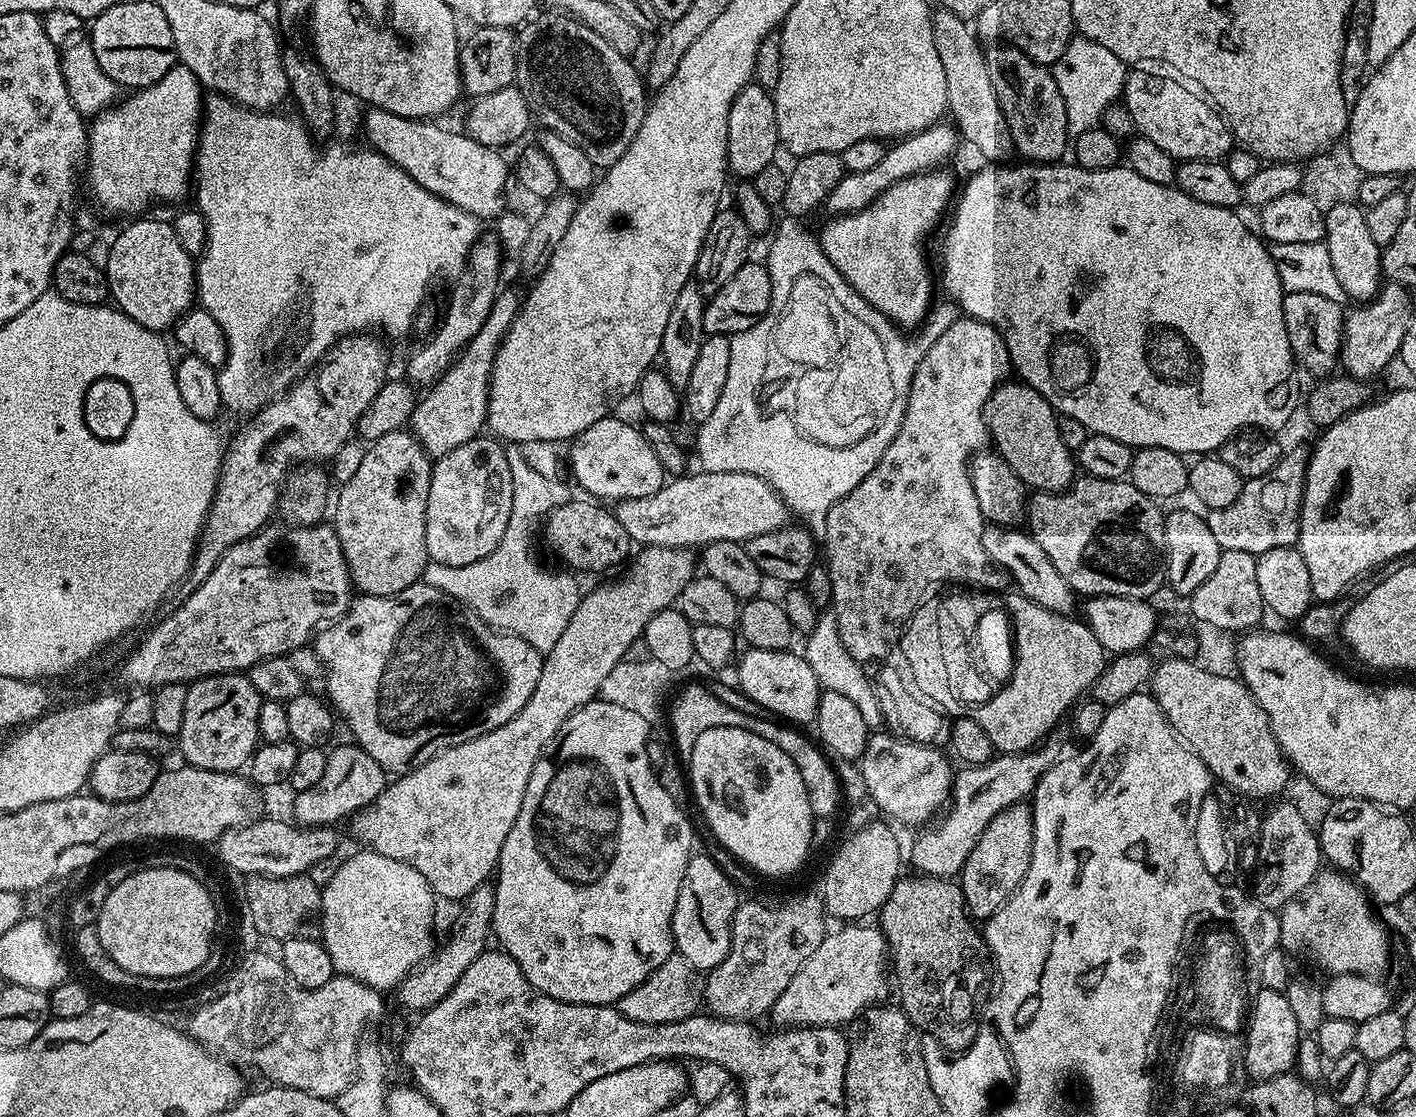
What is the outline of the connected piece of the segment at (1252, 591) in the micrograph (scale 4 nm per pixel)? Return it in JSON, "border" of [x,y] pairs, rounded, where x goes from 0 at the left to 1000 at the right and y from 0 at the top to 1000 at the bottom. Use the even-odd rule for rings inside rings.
{"border":[[[880,492],[862,493],[860,507],[857,507],[855,517],[852,517],[852,521],[838,534],[838,541],[845,560],[857,560],[868,568],[878,568],[886,563],[889,560],[887,558],[894,551],[891,528],[888,528],[887,499]]]}

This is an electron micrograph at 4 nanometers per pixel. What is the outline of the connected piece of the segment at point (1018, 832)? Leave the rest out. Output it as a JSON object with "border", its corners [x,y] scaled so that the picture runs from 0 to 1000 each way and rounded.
{"border":[[[721,718],[708,725],[708,729],[702,729],[702,732],[699,732],[699,739],[694,743],[694,750],[691,750],[688,761],[685,761],[685,768],[682,768],[682,775],[677,785],[684,820],[692,825],[698,825],[720,795],[728,767],[728,722]]]}

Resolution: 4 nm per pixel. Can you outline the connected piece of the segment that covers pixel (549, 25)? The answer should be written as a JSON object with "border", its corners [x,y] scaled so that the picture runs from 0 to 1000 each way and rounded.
{"border":[[[403,13],[395,14],[381,14],[374,17],[367,26],[364,37],[364,78],[373,93],[374,101],[384,110],[388,118],[393,118],[397,124],[405,127],[412,135],[414,141],[422,151],[429,152],[448,127],[448,120],[455,108],[456,89],[456,73],[453,65],[443,54],[439,44],[434,43],[417,21],[408,18]]]}

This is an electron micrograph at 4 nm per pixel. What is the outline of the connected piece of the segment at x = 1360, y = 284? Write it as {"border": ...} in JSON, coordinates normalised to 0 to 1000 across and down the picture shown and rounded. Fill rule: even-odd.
{"border":[[[947,181],[939,184],[935,190],[936,212],[939,224],[939,235],[942,237],[942,245],[948,252],[950,266],[958,268],[958,270],[965,270],[976,257],[976,241],[975,230],[975,219],[968,213],[968,205],[965,203],[964,187],[960,182]]]}

